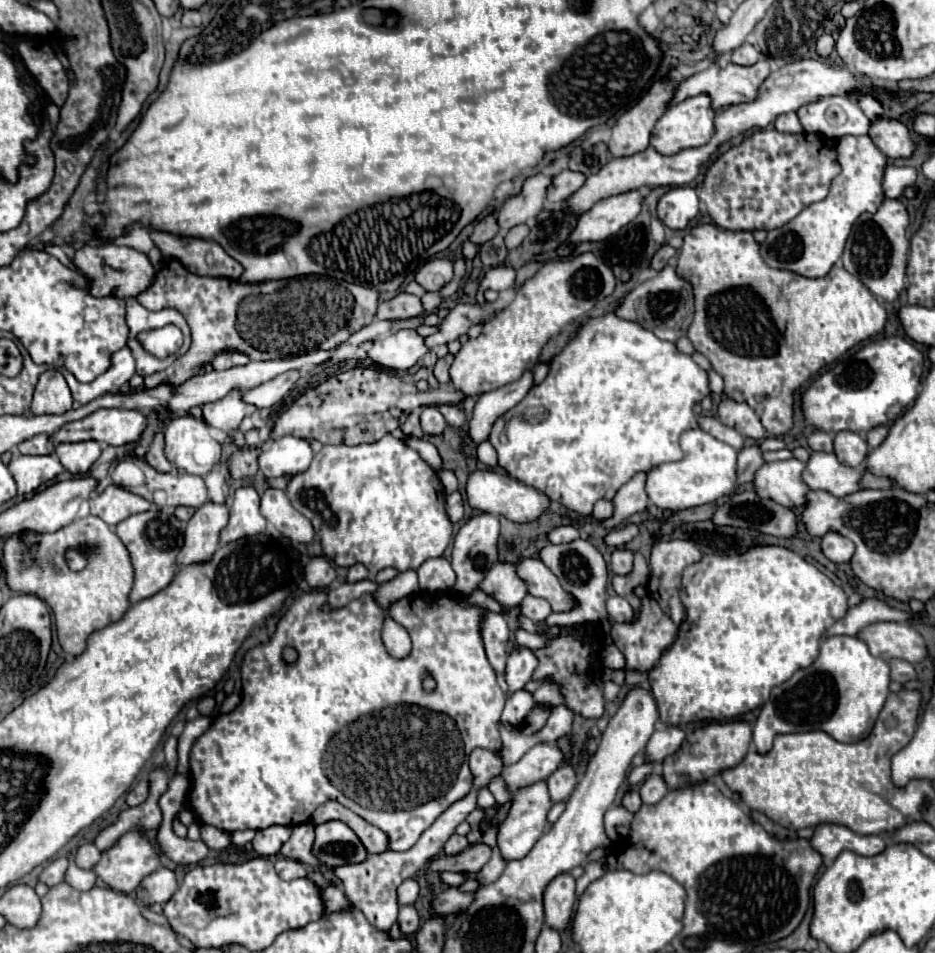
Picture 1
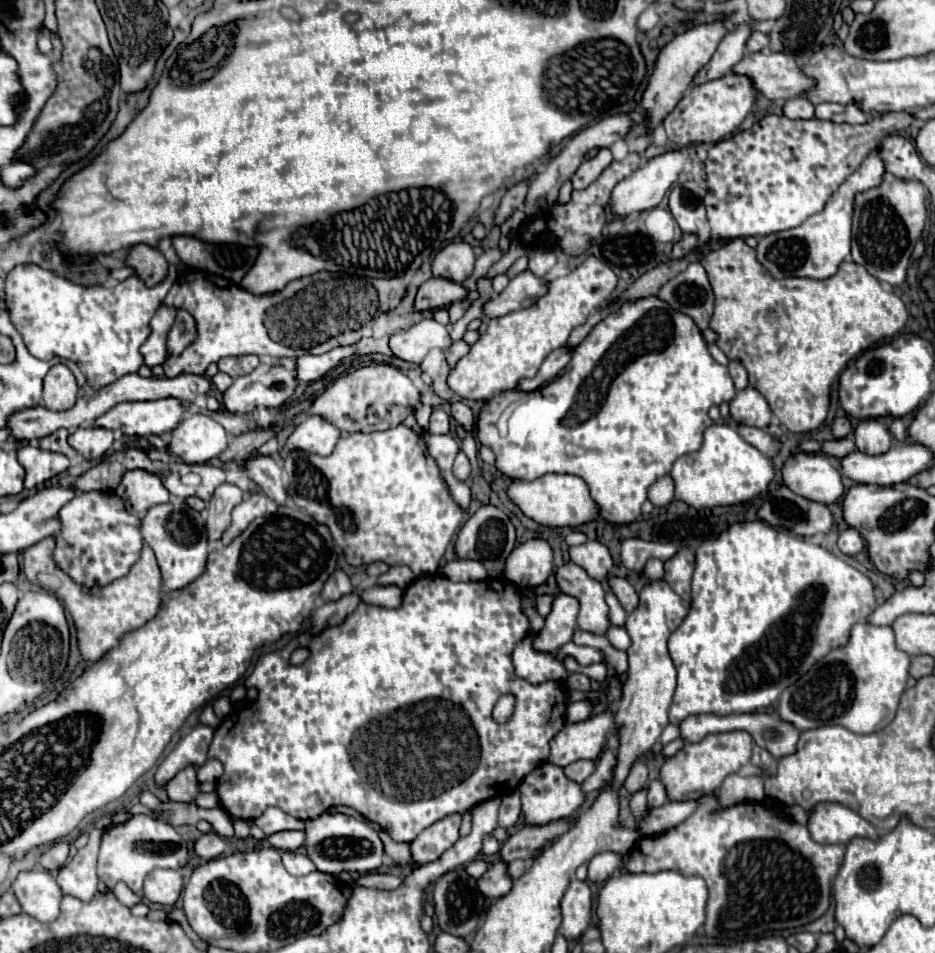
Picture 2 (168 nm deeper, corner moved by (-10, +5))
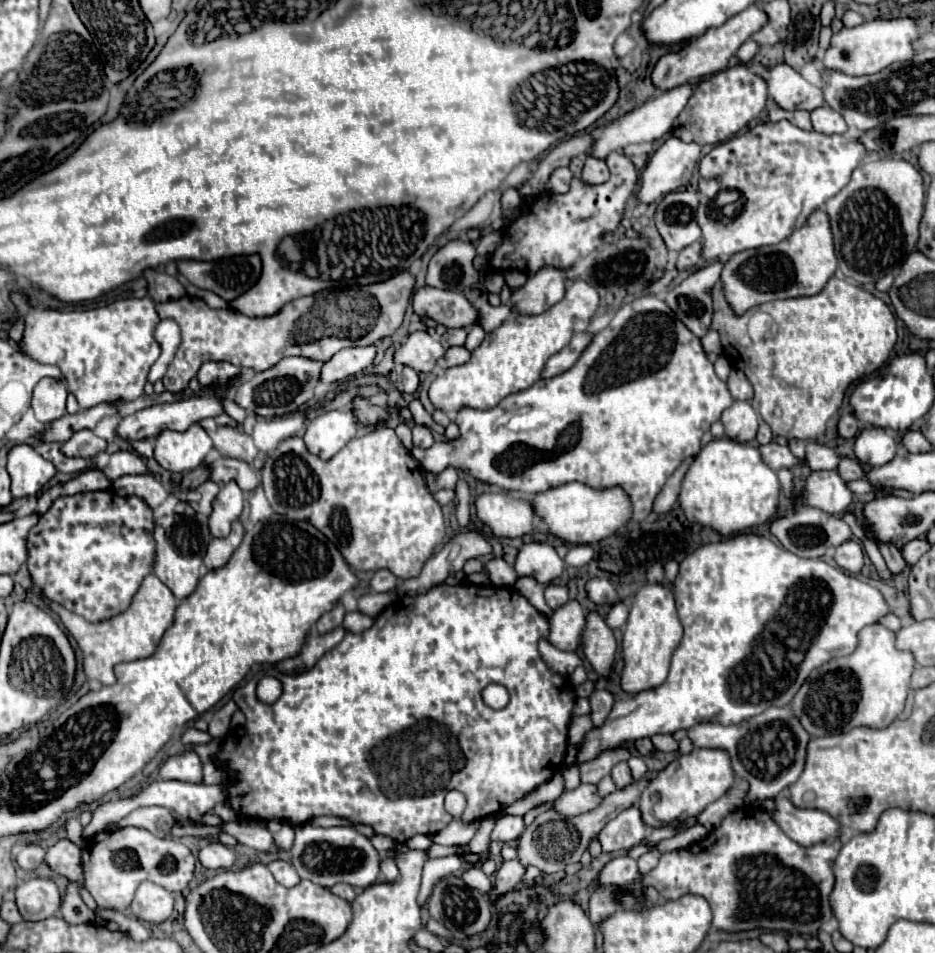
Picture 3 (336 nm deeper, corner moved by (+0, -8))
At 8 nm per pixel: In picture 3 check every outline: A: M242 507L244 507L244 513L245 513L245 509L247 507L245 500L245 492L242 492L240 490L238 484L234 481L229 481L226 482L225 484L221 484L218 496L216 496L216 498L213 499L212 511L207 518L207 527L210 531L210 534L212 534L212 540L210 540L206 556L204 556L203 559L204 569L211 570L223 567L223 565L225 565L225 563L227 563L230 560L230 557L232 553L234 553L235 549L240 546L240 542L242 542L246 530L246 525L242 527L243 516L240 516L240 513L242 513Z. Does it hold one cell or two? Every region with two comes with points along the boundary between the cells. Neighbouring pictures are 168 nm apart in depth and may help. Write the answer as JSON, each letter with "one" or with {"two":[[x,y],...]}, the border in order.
{"A":{"two":[[241,519],[236,519],[232,523],[230,531],[225,536],[212,538]]}}

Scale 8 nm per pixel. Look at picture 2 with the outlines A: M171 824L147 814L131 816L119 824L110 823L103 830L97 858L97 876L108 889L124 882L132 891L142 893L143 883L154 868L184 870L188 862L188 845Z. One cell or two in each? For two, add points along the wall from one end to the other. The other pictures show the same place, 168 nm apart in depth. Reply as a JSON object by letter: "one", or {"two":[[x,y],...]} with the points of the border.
{"A":"one"}

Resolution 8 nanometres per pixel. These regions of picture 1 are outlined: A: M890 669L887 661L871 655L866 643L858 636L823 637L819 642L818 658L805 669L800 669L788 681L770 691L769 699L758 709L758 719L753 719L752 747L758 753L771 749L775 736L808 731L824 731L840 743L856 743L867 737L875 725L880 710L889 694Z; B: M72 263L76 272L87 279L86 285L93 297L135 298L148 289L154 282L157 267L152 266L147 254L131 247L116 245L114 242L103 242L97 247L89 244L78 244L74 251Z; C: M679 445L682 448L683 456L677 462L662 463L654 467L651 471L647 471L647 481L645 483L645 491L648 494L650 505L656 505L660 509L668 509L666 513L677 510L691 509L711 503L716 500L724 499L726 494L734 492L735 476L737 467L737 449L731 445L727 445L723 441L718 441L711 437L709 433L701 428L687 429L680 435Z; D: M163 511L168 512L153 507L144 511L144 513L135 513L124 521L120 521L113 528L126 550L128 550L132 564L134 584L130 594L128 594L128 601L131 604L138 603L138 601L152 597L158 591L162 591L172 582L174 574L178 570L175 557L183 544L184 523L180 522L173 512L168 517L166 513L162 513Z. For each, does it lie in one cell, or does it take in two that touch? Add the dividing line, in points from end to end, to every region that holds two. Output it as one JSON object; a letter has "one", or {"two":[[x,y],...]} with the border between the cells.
{"A":"one","B":"one","C":"one","D":"one"}

